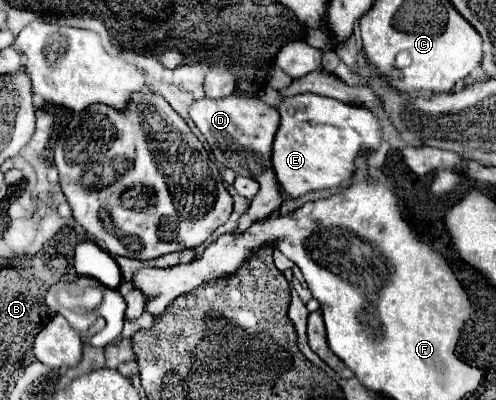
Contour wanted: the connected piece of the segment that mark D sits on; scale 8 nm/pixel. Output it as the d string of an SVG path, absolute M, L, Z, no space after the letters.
M230 95L224 99L204 97L204 99L192 103L190 119L196 123L196 127L204 135L206 143L210 145L214 157L224 167L232 169L236 175L252 177L260 183L260 189L250 203L250 209L240 219L234 233L242 233L254 221L260 221L260 219L272 215L274 211L278 211L286 199L286 195L276 179L276 173L272 169L272 143L274 143L274 135L280 125L278 109L264 103L260 97L252 97L252 95Z

